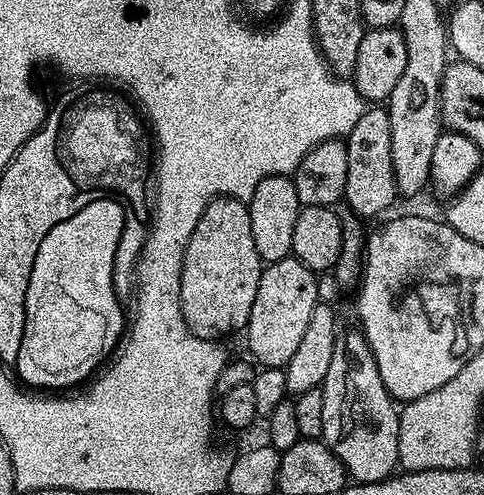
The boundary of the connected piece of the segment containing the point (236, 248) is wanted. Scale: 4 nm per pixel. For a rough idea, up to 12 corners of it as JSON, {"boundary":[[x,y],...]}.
{"boundary":[[249,216],[185,242],[186,321],[218,339],[248,323],[264,262]]}

